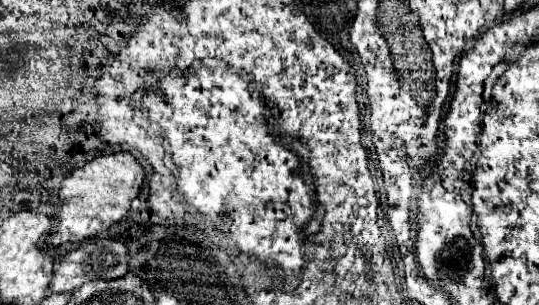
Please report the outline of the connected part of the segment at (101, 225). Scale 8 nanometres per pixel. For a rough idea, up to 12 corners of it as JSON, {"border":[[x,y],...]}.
{"border":[[130,152],[86,162],[62,182],[50,246],[108,230],[140,196]]}

